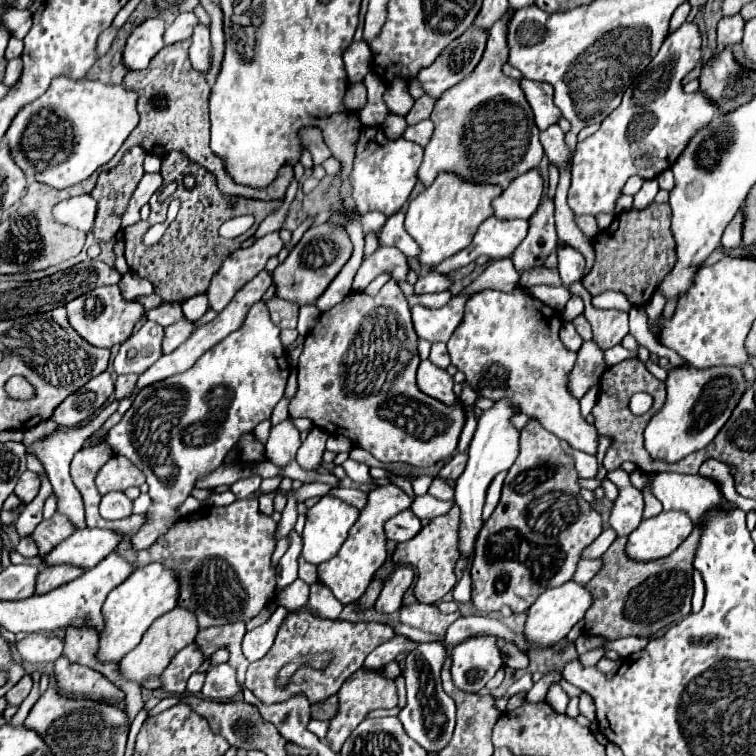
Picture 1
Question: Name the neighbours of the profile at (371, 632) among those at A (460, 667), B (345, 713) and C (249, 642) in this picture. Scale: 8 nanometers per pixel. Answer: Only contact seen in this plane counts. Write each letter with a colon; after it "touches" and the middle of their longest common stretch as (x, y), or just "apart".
A: apart
B: touches (348, 677)
C: touches (272, 642)

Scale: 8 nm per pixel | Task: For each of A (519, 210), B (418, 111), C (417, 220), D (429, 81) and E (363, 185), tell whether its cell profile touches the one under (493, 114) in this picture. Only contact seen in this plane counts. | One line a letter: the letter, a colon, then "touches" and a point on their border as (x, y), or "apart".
A: touches (518, 176)
B: touches (432, 108)
C: touches (463, 180)
D: touches (470, 72)
E: touches (419, 165)

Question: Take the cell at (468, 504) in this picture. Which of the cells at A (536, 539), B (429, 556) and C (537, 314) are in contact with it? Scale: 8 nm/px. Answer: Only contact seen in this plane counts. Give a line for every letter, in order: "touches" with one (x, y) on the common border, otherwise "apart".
A: touches (517, 453)
B: touches (459, 529)
C: touches (508, 399)

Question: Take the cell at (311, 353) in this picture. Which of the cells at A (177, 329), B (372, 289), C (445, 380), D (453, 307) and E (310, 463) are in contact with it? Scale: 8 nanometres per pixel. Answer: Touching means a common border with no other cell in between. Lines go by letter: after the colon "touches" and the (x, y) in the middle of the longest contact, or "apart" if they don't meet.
A: apart
B: touches (378, 290)
C: touches (434, 397)
D: touches (412, 323)
E: touches (322, 429)

